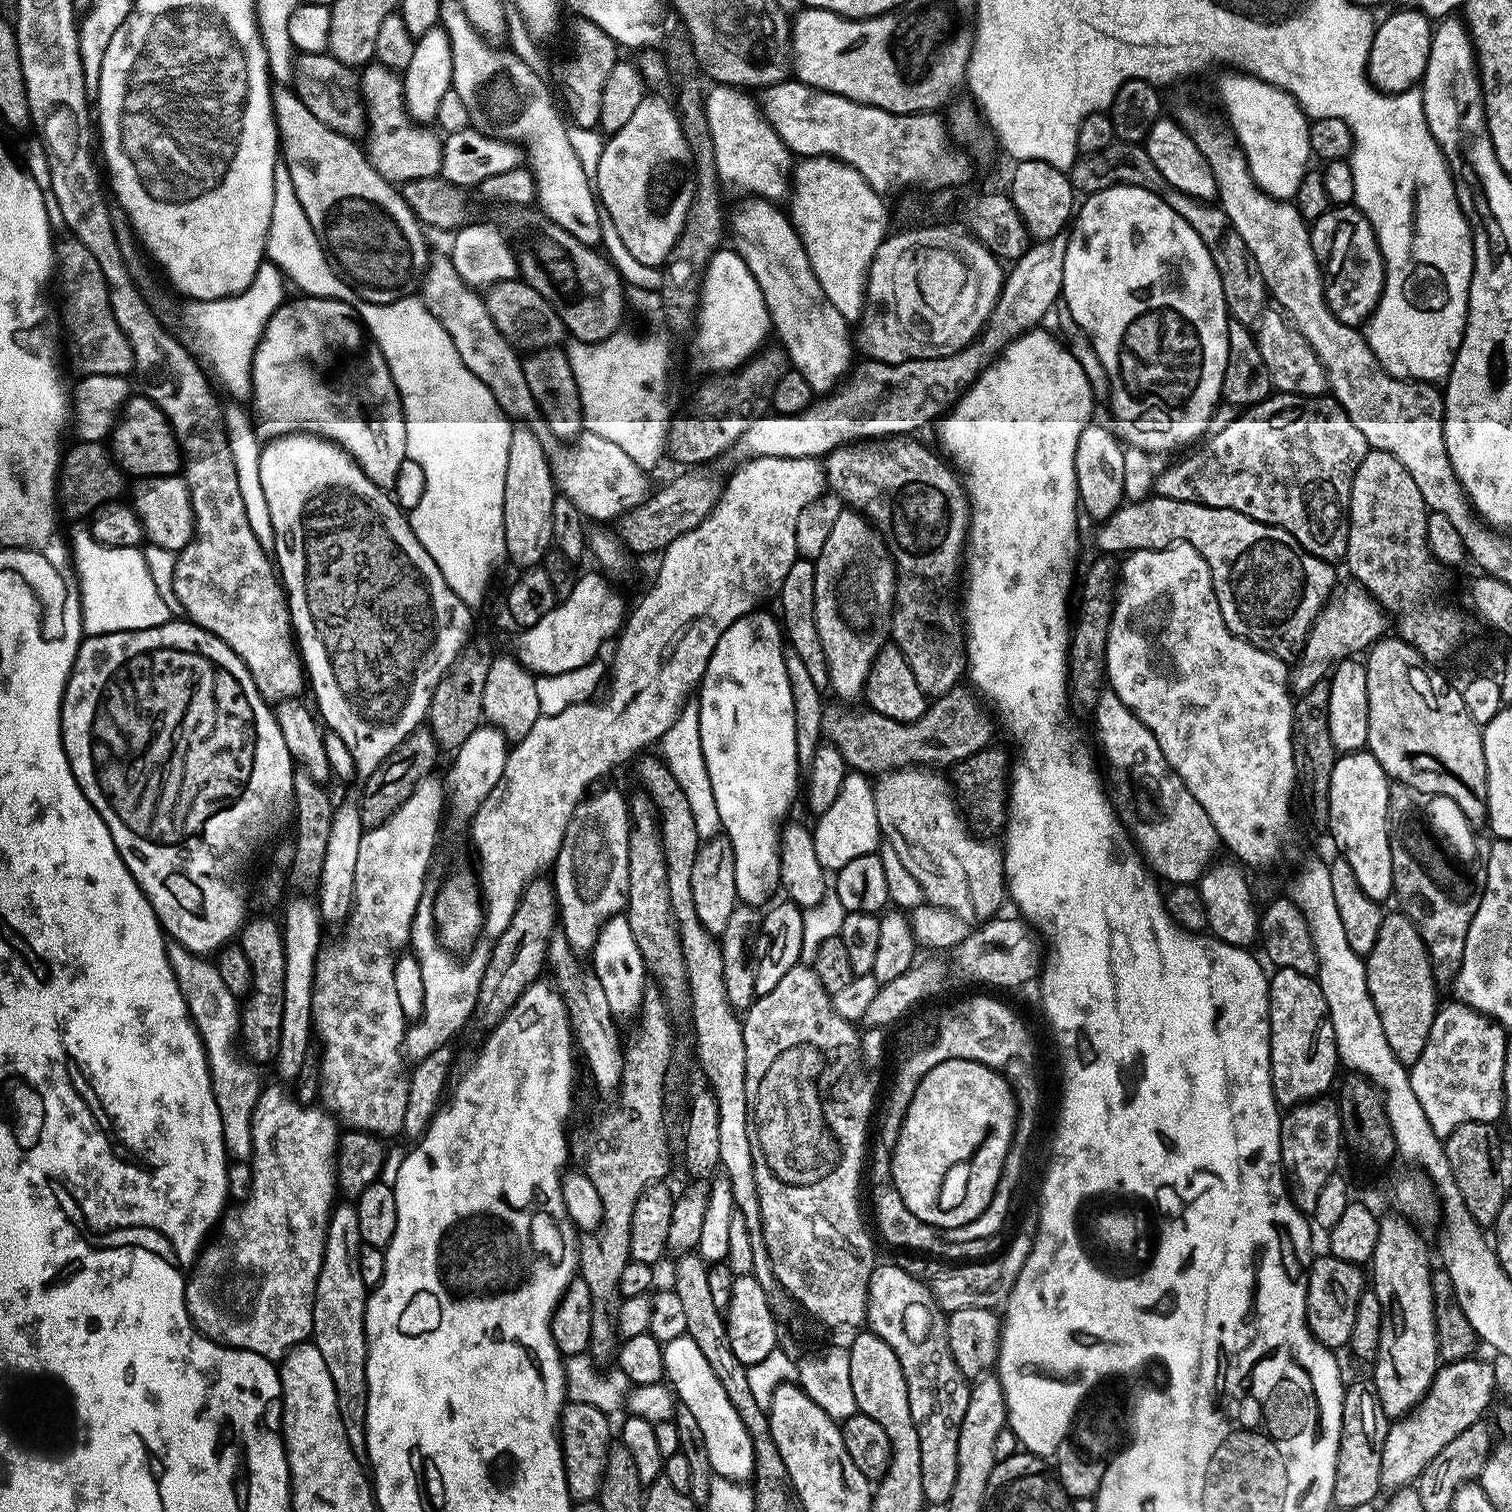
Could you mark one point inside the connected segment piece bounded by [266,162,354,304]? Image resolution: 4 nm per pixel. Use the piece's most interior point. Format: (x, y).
(292, 245)

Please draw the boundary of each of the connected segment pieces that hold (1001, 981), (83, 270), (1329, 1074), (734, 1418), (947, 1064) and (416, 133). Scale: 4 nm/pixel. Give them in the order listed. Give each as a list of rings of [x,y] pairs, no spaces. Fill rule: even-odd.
[[[1000,919],[985,920],[969,931],[966,939],[954,949],[957,966],[970,979],[996,988],[1020,988],[1031,980],[1033,983],[1042,971],[1042,944],[1037,933],[1023,919]]]
[[[67,238],[55,245],[56,258],[58,261],[58,284],[64,287],[64,320],[62,316],[62,324],[68,327],[68,336],[72,339],[72,364],[84,376],[97,376],[98,374],[110,374],[111,376],[128,376],[134,368],[134,354],[130,342],[126,338],[126,334],[118,326],[118,322],[114,318],[114,310],[110,310],[110,298],[108,297],[108,287],[106,286],[106,278],[102,278],[102,270],[98,266],[98,258],[94,258],[94,254],[90,254],[90,250],[86,250],[86,246],[82,246],[82,242],[78,242],[74,238]]]
[[[1276,968],[1275,971],[1271,973],[1269,982],[1268,982],[1268,1021],[1270,1022],[1270,1066],[1272,1067],[1272,1092],[1276,1095],[1276,1102],[1281,1106],[1291,1106],[1294,1104],[1304,1104],[1308,1100],[1315,1100],[1317,1098],[1323,1097],[1325,1095],[1324,1092],[1328,1087],[1331,1086],[1332,1083],[1335,1085],[1338,1080],[1338,1074],[1336,1078],[1336,1068],[1338,1069],[1338,1057],[1336,1055],[1336,1039],[1334,1038],[1334,1026],[1330,1022],[1330,1018],[1328,1017],[1328,1007],[1326,1006],[1326,998],[1322,994],[1322,990],[1320,989],[1320,982],[1316,976],[1307,976],[1306,974],[1298,974],[1298,970],[1290,970],[1289,968]]]
[[[687,1334],[663,1341],[664,1346],[664,1375],[670,1385],[677,1401],[694,1414],[699,1428],[702,1430],[702,1438],[706,1438],[706,1454],[710,1458],[710,1466],[713,1473],[718,1476],[727,1476],[730,1480],[737,1482],[748,1482],[753,1479],[756,1471],[754,1462],[754,1446],[742,1418],[738,1418],[738,1410],[734,1408],[734,1402],[726,1396],[726,1390],[722,1390],[722,1382],[718,1382],[718,1374],[710,1370],[710,1362],[706,1362],[706,1357],[702,1350],[698,1350],[698,1342],[690,1338]]]
[[[948,1060],[942,1061],[929,1070],[924,1077],[917,1082],[917,1089],[914,1090],[913,1098],[910,1100],[910,1106],[906,1110],[905,1120],[901,1124],[900,1136],[896,1144],[890,1148],[890,1184],[895,1194],[902,1196],[908,1210],[920,1218],[922,1222],[926,1222],[937,1230],[947,1230],[957,1228],[958,1226],[966,1226],[970,1222],[974,1222],[974,1218],[978,1218],[978,1214],[982,1214],[982,1210],[986,1210],[986,1206],[990,1206],[990,1202],[996,1193],[998,1178],[1002,1174],[1002,1170],[1006,1167],[1007,1156],[1010,1156],[1010,1149],[1013,1147],[1012,1136],[1015,1134],[1016,1120],[1018,1117],[1018,1103],[1016,1093],[1009,1084],[1009,1078],[1003,1071],[984,1065],[982,1062],[966,1061],[966,1060]]]
[[[369,62],[359,69],[358,81],[367,108],[366,155],[370,166],[374,166],[374,170],[378,170],[378,174],[382,174],[382,178],[386,178],[393,186],[401,186],[415,179],[428,182],[439,177],[444,141],[439,131],[417,124],[409,118],[408,111],[404,109],[404,81],[401,73],[393,72],[391,68],[381,64]]]

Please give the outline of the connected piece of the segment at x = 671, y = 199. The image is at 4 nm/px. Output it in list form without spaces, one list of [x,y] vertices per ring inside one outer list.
[[[652,94],[645,95],[642,102],[638,102],[638,107],[634,110],[634,115],[627,120],[626,126],[622,126],[622,130],[611,133],[607,137],[608,140],[604,144],[604,149],[600,152],[600,157],[596,160],[596,172],[594,168],[594,191],[598,197],[598,203],[602,209],[603,215],[612,219],[612,228],[616,231],[618,239],[624,243],[624,248],[641,264],[644,268],[656,268],[665,263],[675,253],[676,243],[679,241],[679,236],[683,232],[683,224],[686,222],[687,212],[690,210],[691,202],[695,198],[695,174],[693,172],[693,160],[690,146],[687,145],[686,138],[683,137],[682,126],[680,119],[677,116],[677,111],[671,103],[668,104],[664,100],[659,100],[658,97]]]

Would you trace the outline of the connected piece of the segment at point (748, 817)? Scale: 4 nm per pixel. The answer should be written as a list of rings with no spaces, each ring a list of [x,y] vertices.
[[[765,610],[747,612],[742,618],[738,618],[718,638],[718,646],[710,654],[710,662],[706,666],[704,679],[698,685],[698,699],[701,714],[701,744],[702,754],[705,755],[706,770],[709,771],[710,785],[713,786],[715,805],[718,806],[718,818],[723,835],[727,836],[734,850],[734,882],[736,883],[737,901],[753,906],[764,906],[780,888],[780,833],[784,815],[792,808],[796,800],[796,787],[801,787],[802,773],[800,763],[796,760],[796,747],[794,746],[794,698],[790,694],[790,678],[786,674],[786,640],[782,635],[782,624],[775,615],[772,616]]]

